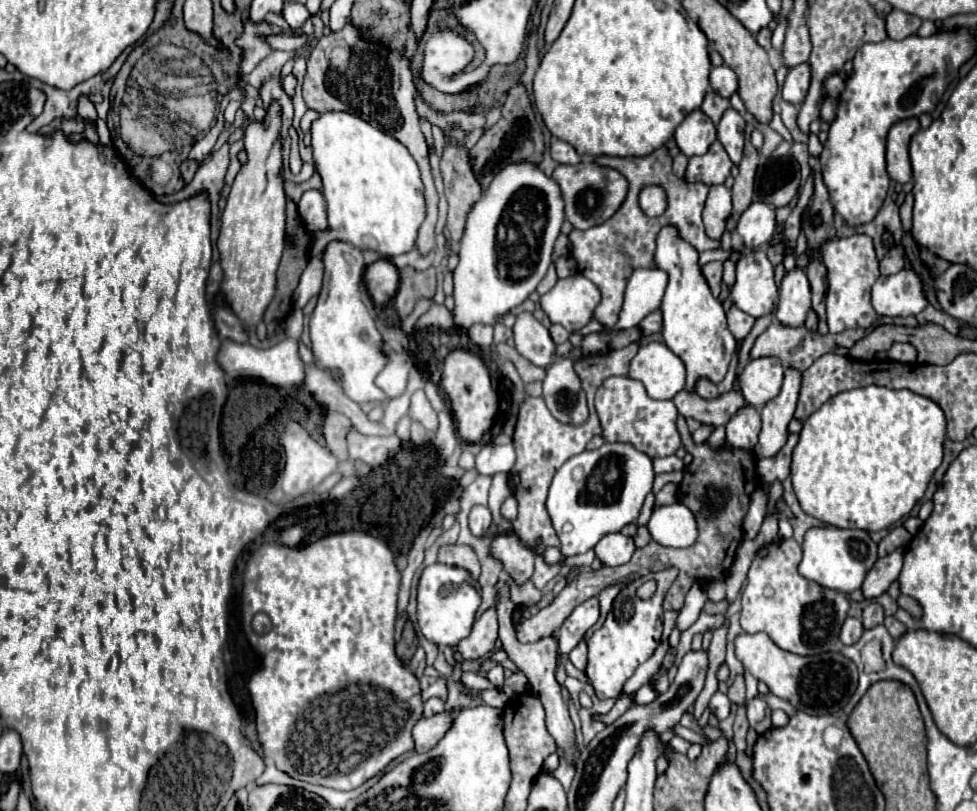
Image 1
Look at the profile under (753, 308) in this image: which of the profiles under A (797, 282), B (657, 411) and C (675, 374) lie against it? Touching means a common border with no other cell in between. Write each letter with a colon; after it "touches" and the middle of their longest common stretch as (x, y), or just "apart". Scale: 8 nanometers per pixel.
A: touches (778, 300)
B: apart
C: apart

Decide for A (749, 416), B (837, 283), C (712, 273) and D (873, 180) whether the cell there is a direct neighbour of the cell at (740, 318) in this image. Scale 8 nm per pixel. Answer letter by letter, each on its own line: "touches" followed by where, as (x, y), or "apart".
A: apart
B: apart
C: apart
D: apart

